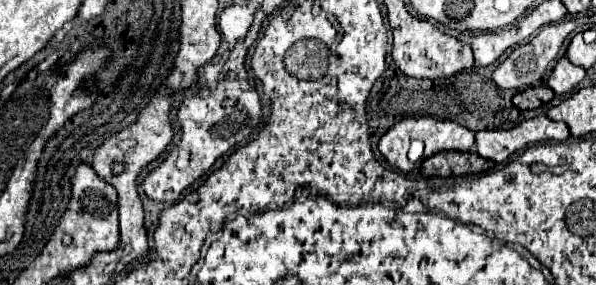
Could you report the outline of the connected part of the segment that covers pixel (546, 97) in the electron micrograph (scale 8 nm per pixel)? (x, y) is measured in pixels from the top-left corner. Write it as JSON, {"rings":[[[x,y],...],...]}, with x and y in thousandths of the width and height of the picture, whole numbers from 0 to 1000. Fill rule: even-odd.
{"rings":[[[903,302],[903,309],[869,323],[862,337],[862,365],[872,386],[896,386],[896,379],[906,379],[906,372],[919,365],[926,344],[930,344],[930,323],[919,302]]]}

